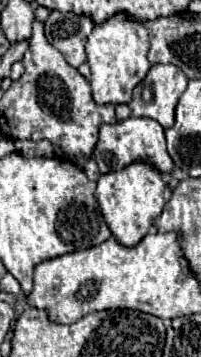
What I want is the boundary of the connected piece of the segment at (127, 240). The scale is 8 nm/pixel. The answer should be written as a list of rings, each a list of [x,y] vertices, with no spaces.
[[[134,161],[120,171],[100,175],[96,187],[96,199],[112,235],[126,247],[134,247],[146,233],[152,231],[154,221],[160,217],[166,199],[166,185],[162,173],[148,161]]]

